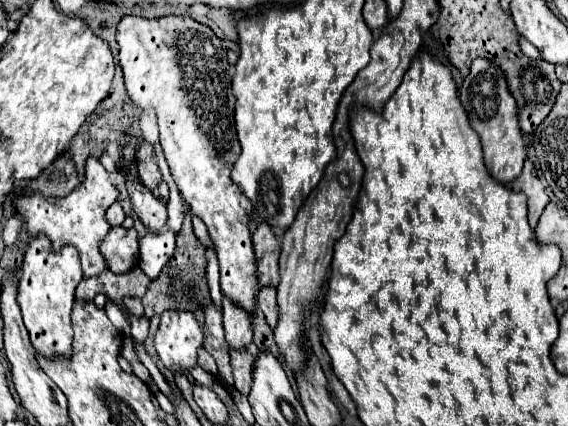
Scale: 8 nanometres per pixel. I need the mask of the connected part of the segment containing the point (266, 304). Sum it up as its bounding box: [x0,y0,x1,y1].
[257,289,279,329]

